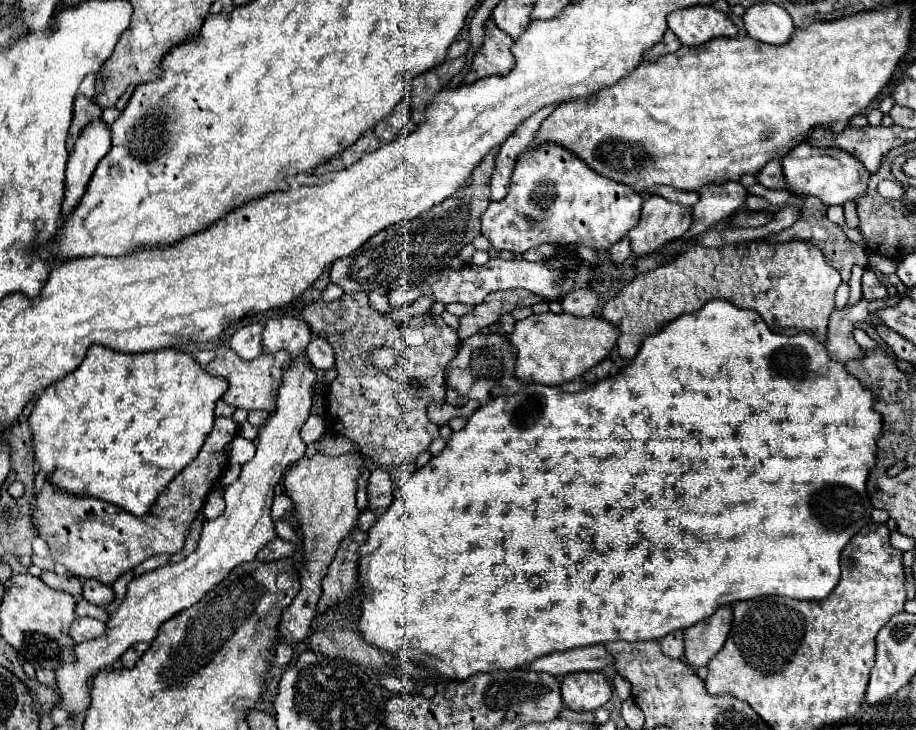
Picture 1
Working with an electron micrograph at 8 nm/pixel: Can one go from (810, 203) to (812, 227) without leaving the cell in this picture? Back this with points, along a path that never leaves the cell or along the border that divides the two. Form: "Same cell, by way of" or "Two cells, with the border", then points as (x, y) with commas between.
Same cell, by way of (807, 215)

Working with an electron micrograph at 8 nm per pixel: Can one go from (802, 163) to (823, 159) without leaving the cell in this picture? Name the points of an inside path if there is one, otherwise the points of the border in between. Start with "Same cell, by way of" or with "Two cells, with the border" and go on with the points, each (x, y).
Same cell, by way of (812, 161)

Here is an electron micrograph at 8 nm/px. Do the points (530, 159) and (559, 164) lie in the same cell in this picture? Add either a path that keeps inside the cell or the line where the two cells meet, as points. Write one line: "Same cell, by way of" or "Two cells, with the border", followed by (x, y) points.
Same cell, by way of (545, 177)

